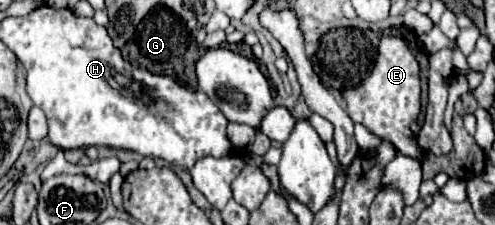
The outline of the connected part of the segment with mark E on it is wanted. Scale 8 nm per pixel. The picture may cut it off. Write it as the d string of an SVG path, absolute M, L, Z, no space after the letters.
M383 36L377 46L377 58L371 74L359 82L359 86L351 86L351 90L341 90L339 94L347 104L347 114L353 122L363 124L381 140L391 142L401 154L423 162L423 150L419 150L417 138L411 132L411 124L417 120L421 110L419 64L401 38Z

